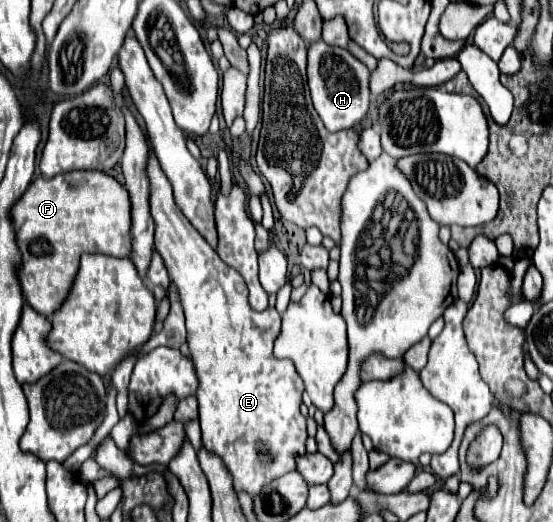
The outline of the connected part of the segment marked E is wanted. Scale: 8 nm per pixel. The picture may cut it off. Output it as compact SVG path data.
M149 155L147 167L151 179L151 215L155 221L155 247L165 261L169 277L179 289L181 305L187 319L187 343L199 373L199 421L203 433L203 447L209 453L215 453L225 463L227 471L233 477L233 489L237 493L245 491L257 495L263 485L283 477L289 471L295 471L295 459L305 455L307 427L305 417L299 411L303 381L297 375L289 359L277 359L273 355L273 343L281 331L281 315L277 309L253 311L247 303L247 285L243 277L225 265L203 235L181 215L175 207L171 183L159 167L155 155Z

